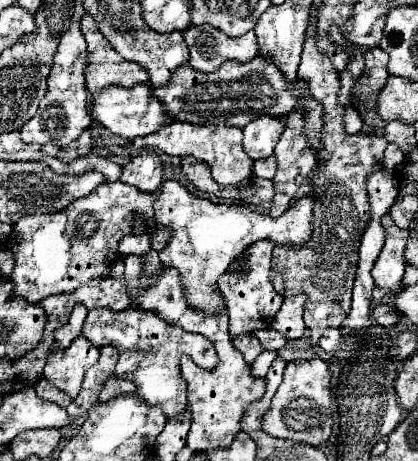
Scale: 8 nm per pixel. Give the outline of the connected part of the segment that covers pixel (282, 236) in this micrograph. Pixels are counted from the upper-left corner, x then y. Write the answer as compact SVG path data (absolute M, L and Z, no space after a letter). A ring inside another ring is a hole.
M167 179L161 185L161 193L153 205L155 229L169 229L171 237L165 249L159 253L161 263L175 267L181 275L181 285L187 303L205 313L219 315L225 309L223 295L217 287L217 279L227 271L229 263L251 243L269 239L279 245L309 245L313 235L313 203L315 195L303 195L297 199L281 217L271 219L269 215L251 211L247 205L213 203L209 199L189 193L179 181Z

